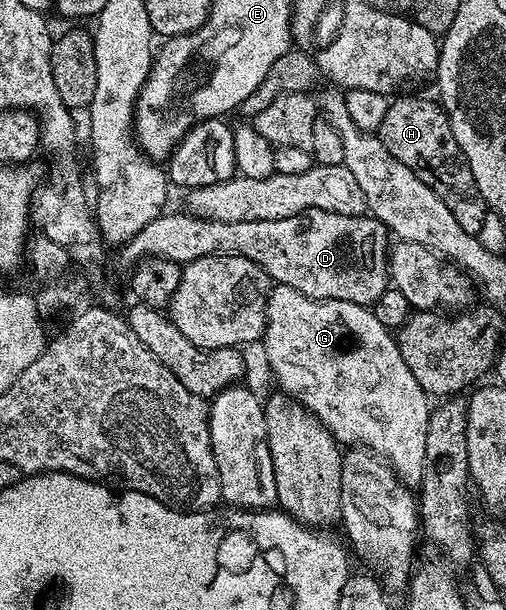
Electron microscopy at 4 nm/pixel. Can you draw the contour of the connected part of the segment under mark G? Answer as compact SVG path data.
M276 283L268 293L266 317L262 344L268 367L280 382L279 390L314 413L337 443L359 445L371 451L396 472L405 487L419 488L426 461L430 396L414 381L410 365L402 361L396 335L374 317L371 306L363 307L354 301L311 299L290 285Z

